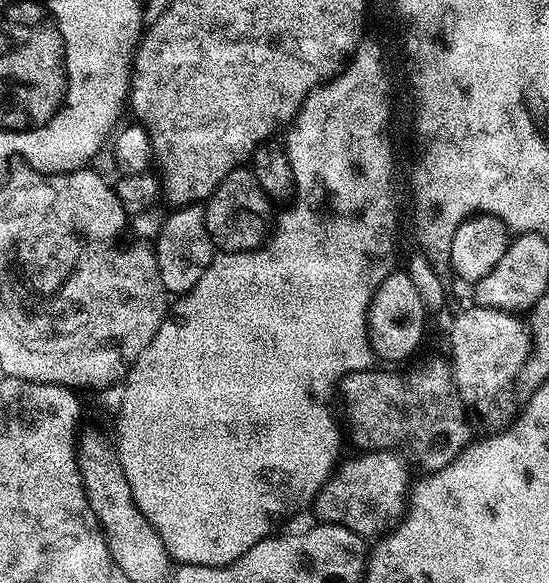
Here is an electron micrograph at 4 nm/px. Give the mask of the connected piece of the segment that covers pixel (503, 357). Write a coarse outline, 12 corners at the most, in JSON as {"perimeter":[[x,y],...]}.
{"perimeter":[[514,312],[452,320],[452,380],[465,409],[504,426],[532,353]]}

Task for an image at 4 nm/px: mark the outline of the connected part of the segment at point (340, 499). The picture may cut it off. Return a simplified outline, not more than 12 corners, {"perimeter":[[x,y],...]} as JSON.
{"perimeter":[[368,450],[317,493],[325,524],[380,538],[404,518],[410,464]]}

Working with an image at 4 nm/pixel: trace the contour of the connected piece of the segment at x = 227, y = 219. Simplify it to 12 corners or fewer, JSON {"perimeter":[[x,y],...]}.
{"perimeter":[[251,167],[230,170],[202,204],[213,249],[265,241],[270,204]]}

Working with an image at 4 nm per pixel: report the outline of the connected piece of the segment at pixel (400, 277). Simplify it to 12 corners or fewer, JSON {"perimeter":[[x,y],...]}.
{"perimeter":[[407,270],[372,295],[368,336],[384,360],[408,360],[426,309]]}

